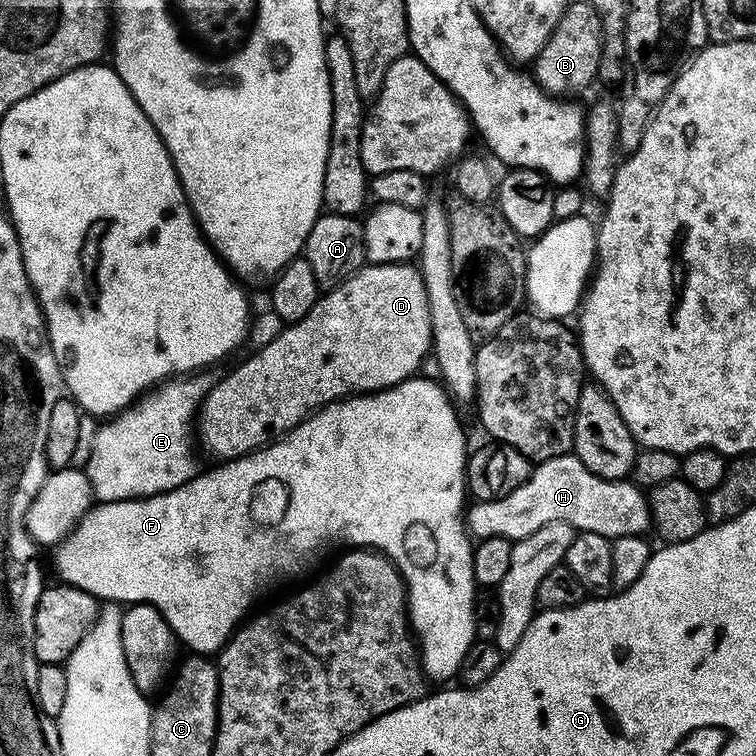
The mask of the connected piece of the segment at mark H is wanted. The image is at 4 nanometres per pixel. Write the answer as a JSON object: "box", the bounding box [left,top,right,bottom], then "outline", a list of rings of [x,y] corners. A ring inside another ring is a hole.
{"box":[465,455,653,542],"outline":[[[558,455],[539,461],[523,483],[517,485],[513,491],[500,497],[498,500],[475,501],[465,511],[465,527],[477,539],[502,536],[515,542],[524,537],[529,537],[542,526],[550,522],[566,522],[576,531],[593,532],[609,538],[617,536],[638,536],[653,527],[652,509],[645,489],[631,479],[607,480],[592,474],[590,470],[574,455]]]}

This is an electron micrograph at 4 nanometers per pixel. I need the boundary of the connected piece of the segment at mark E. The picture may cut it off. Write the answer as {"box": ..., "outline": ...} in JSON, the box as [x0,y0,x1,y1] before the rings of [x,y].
{"box":[84,374,210,503],"outline":[[[184,374],[179,378],[169,378],[153,387],[151,390],[139,397],[131,406],[124,409],[123,412],[117,413],[112,419],[105,421],[104,426],[100,427],[94,436],[94,442],[88,456],[88,462],[84,465],[84,473],[91,482],[93,497],[104,503],[106,501],[118,500],[134,500],[144,499],[147,496],[154,496],[158,493],[169,492],[171,488],[182,486],[193,476],[197,475],[198,467],[196,468],[196,452],[192,449],[192,440],[194,444],[194,417],[199,413],[200,406],[204,402],[204,395],[208,393],[210,387],[210,380],[207,380],[207,375],[204,374]]]}

